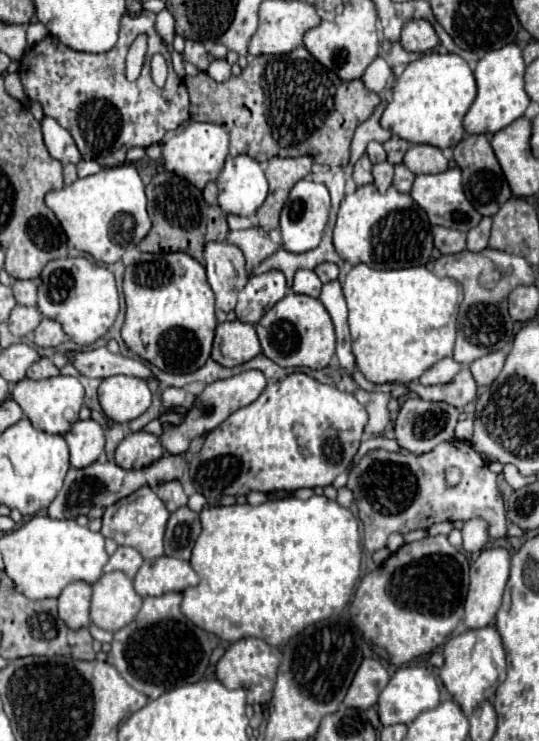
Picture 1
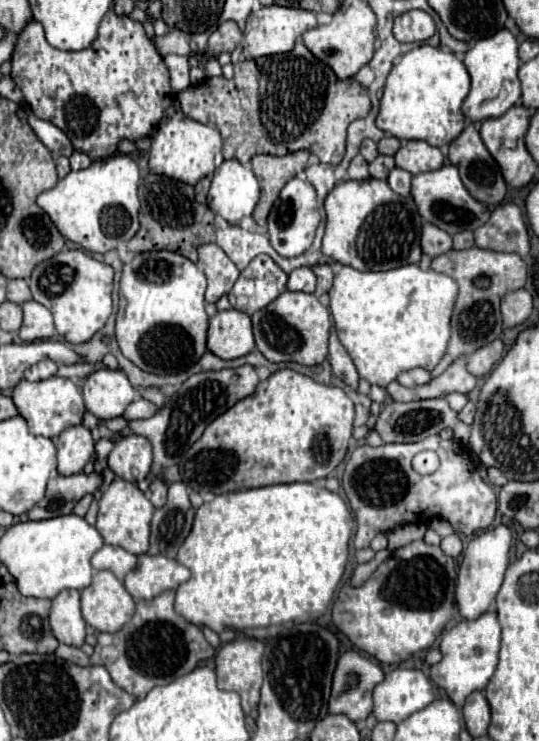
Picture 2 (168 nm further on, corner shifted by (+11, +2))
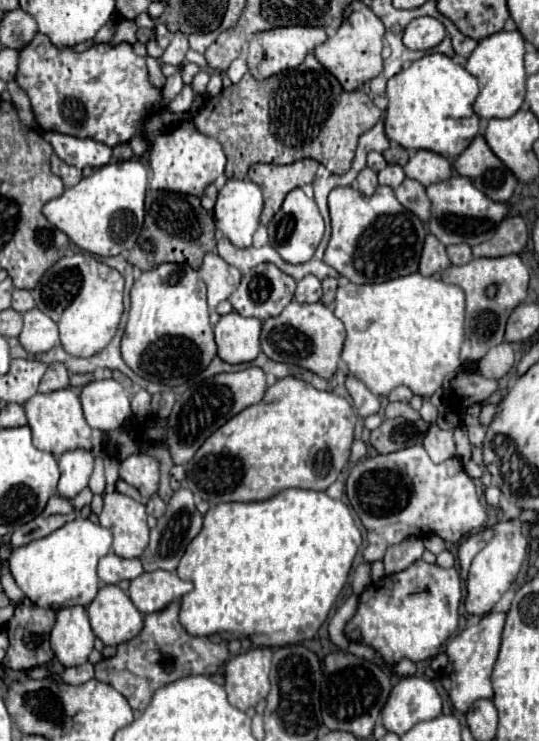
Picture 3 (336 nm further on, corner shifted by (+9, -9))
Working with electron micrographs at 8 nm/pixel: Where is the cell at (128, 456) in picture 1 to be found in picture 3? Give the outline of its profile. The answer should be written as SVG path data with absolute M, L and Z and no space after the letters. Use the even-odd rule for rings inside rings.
M131 455L121 461L119 477L133 485L145 499L149 499L159 487L159 463L149 455Z

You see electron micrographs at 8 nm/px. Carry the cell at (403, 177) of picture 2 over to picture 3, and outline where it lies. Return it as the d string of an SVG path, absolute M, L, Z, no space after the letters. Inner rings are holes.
M405 179L397 189L395 189L395 197L397 201L407 207L409 211L413 211L415 215L419 215L419 219L427 225L427 219L431 219L431 201L427 199L425 187L419 181L413 179Z

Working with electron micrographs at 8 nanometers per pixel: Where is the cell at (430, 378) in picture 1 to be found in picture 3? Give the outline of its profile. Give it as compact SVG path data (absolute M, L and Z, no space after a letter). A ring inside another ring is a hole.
M395 387L395 389L387 395L387 401L401 401L401 403L407 403L411 397L413 397L411 389L407 389L407 387Z

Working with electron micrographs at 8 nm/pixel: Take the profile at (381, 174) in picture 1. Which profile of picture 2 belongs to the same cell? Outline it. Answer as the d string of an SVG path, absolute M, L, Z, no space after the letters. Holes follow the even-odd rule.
M377 156L377 158L369 164L369 174L371 174L371 178L385 180L393 168L395 168L393 156Z

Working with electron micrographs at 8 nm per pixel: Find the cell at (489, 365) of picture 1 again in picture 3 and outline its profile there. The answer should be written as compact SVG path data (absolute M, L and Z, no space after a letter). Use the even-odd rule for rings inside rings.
M501 343L497 347L493 347L491 351L487 351L487 355L479 361L479 373L487 379L501 379L503 375L507 375L511 371L515 363L515 353L511 343Z

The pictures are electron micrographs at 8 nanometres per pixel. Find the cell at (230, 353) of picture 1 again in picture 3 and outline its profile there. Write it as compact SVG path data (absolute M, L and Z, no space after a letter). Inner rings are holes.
M229 313L219 319L215 325L215 341L217 341L217 355L227 363L247 363L253 361L261 347L261 321L243 317L239 313Z

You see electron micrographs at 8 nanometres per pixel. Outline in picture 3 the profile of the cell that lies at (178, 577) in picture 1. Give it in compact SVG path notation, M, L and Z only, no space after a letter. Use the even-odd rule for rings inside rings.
M159 569L133 579L129 587L129 599L143 615L147 615L161 611L171 601L181 601L181 597L191 589L191 581L179 579L179 575L173 571Z

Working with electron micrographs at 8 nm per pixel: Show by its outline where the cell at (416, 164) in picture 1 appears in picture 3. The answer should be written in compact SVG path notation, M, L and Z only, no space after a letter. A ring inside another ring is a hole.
M425 149L417 151L403 169L409 179L415 179L425 187L451 177L451 163L443 155Z

